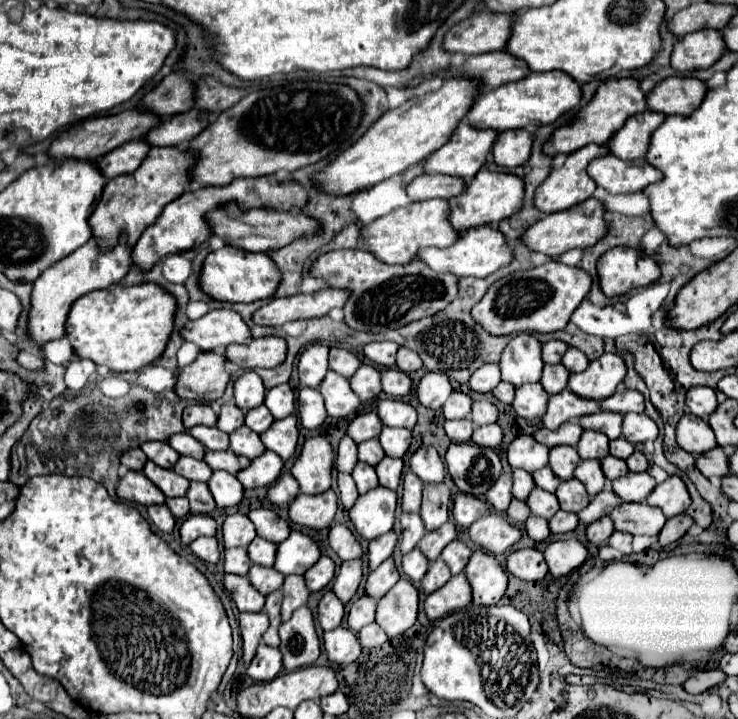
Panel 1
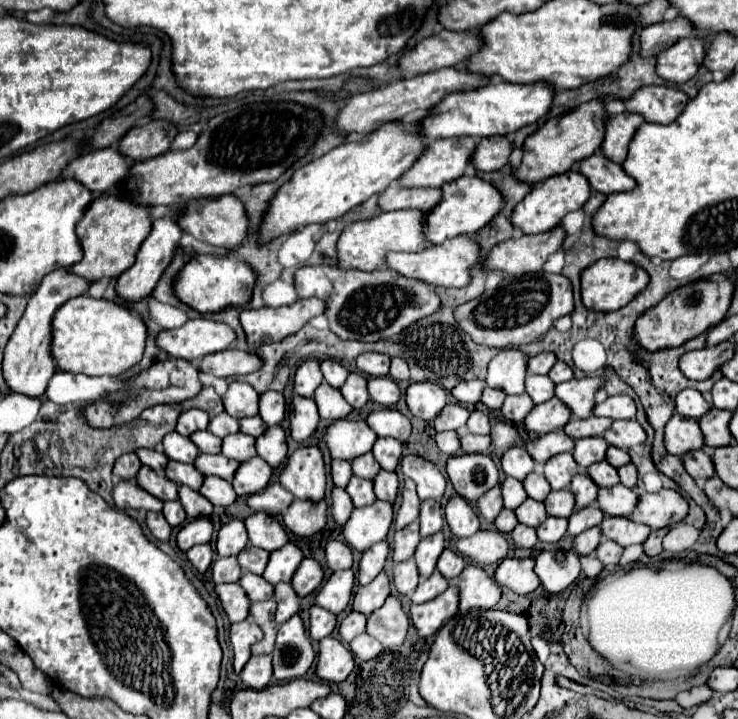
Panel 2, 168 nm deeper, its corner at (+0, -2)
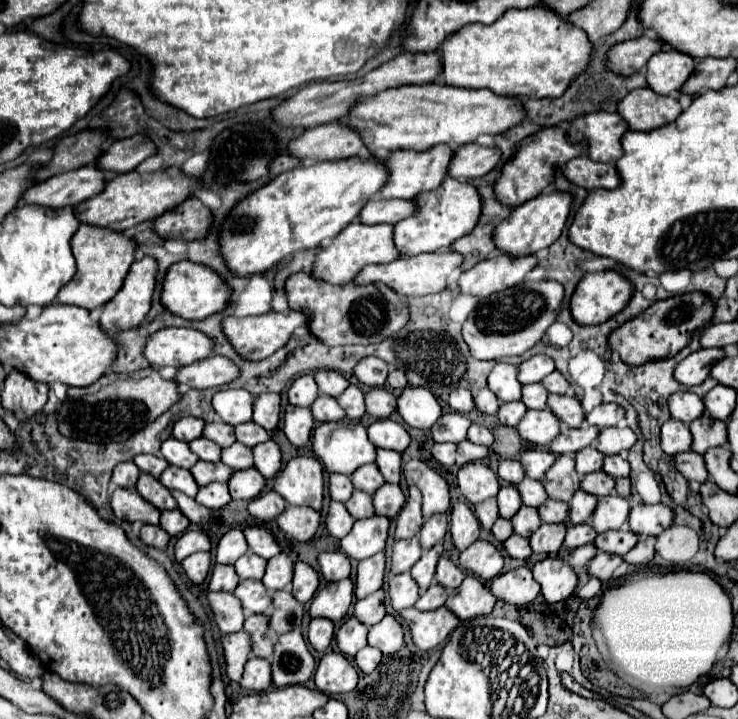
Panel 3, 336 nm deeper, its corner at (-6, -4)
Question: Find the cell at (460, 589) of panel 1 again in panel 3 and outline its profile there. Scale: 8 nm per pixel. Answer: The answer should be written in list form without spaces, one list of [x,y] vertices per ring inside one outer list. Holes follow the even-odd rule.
[[[411,607],[399,611],[399,615],[407,621],[411,639],[421,651],[429,651],[445,643],[451,631],[459,625],[459,619],[455,619],[455,615],[445,607],[439,607],[439,611],[415,611],[415,607]]]

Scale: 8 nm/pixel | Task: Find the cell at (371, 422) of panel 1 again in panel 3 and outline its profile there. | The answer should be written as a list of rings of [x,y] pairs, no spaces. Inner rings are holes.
[[[321,423],[313,431],[313,453],[327,473],[351,475],[361,465],[375,461],[375,447],[361,423]]]

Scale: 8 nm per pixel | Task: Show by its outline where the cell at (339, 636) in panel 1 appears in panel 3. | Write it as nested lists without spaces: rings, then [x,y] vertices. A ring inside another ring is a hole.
[[[325,653],[315,669],[315,685],[327,695],[349,693],[357,685],[357,671],[341,653]]]

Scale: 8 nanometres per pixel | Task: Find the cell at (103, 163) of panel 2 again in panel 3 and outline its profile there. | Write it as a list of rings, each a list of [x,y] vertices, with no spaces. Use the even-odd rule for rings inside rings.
[[[87,165],[87,167],[81,167],[81,169],[75,169],[75,171],[69,171],[69,173],[59,173],[59,175],[53,175],[51,179],[43,181],[43,183],[35,183],[31,185],[19,199],[19,205],[21,201],[27,203],[27,205],[39,205],[39,207],[51,207],[51,209],[61,209],[61,207],[73,207],[93,195],[97,195],[99,191],[103,191],[103,185],[105,185],[105,173],[103,171],[97,171],[93,165]]]

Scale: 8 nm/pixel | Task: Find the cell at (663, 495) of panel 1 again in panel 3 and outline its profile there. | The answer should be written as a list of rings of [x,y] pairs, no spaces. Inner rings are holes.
[[[635,505],[629,513],[629,531],[635,535],[657,537],[673,523],[673,511],[667,505]]]

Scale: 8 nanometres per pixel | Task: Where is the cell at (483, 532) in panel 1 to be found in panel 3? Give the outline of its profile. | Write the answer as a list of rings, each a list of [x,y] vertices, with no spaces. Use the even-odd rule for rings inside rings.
[[[479,539],[461,551],[459,565],[461,569],[475,573],[479,579],[493,579],[503,569],[503,557],[497,547],[493,547],[489,541]]]

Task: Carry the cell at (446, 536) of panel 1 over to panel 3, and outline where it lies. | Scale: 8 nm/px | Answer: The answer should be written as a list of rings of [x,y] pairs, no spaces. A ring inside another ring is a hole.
[[[437,543],[435,547],[431,547],[429,551],[425,551],[419,559],[419,563],[415,563],[415,567],[411,567],[411,577],[417,581],[421,593],[429,589],[429,585],[433,583],[435,579],[435,567],[437,567],[437,561],[443,553],[443,545]]]

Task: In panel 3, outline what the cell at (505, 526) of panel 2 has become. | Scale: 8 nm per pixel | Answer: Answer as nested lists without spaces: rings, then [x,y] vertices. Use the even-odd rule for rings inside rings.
[[[497,519],[495,525],[493,525],[493,529],[491,529],[491,533],[493,533],[493,537],[495,537],[497,541],[503,541],[503,539],[511,537],[511,535],[513,535],[513,531],[511,531],[511,521]]]

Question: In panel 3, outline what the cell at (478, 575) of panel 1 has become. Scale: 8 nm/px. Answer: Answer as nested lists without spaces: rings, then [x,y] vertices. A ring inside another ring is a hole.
[[[467,575],[463,583],[447,597],[445,607],[457,615],[459,621],[465,621],[479,615],[489,615],[495,607],[495,601],[497,599],[475,575]]]

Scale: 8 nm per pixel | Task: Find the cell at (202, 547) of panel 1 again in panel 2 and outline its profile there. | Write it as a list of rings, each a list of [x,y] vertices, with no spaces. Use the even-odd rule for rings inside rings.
[[[203,543],[203,545],[195,545],[187,551],[187,559],[197,567],[199,573],[205,573],[211,563],[213,563],[213,549],[209,543]]]

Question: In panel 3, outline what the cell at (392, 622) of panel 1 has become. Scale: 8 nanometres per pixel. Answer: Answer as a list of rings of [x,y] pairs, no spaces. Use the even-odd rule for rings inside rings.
[[[387,615],[377,625],[369,627],[369,645],[377,647],[383,655],[391,655],[403,645],[403,627],[401,623]]]

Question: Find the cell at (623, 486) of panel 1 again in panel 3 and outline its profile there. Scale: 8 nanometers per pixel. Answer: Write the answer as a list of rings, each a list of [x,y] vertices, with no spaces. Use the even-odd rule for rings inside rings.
[[[607,495],[607,499],[599,499],[589,525],[597,533],[605,533],[611,529],[623,529],[627,525],[627,511],[629,503],[627,499],[619,499],[619,495]]]

